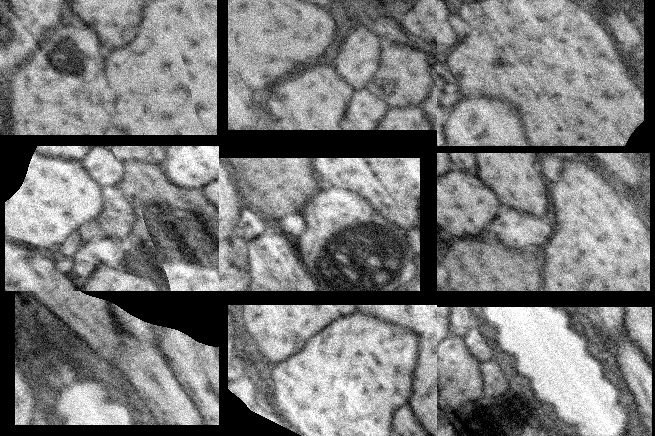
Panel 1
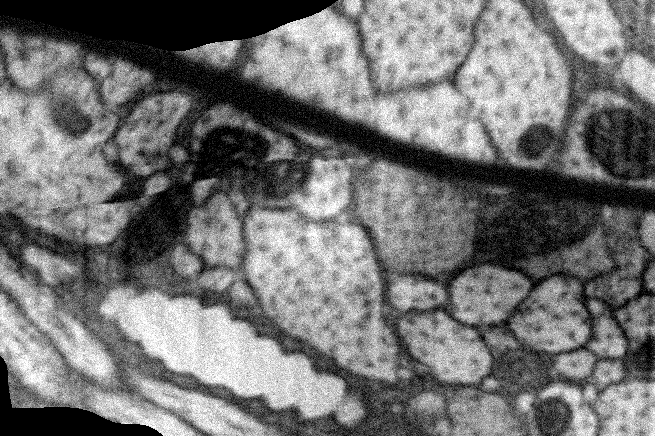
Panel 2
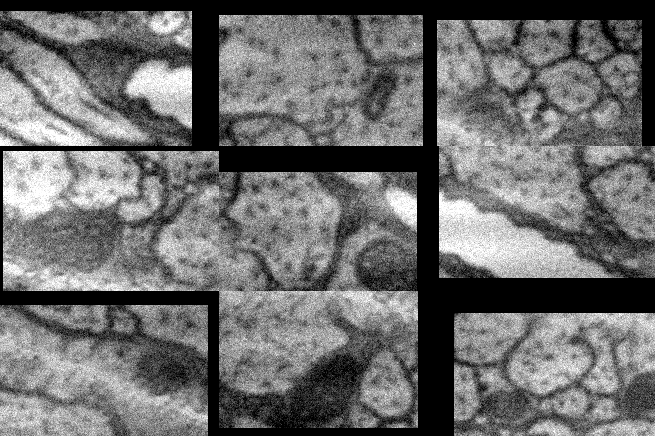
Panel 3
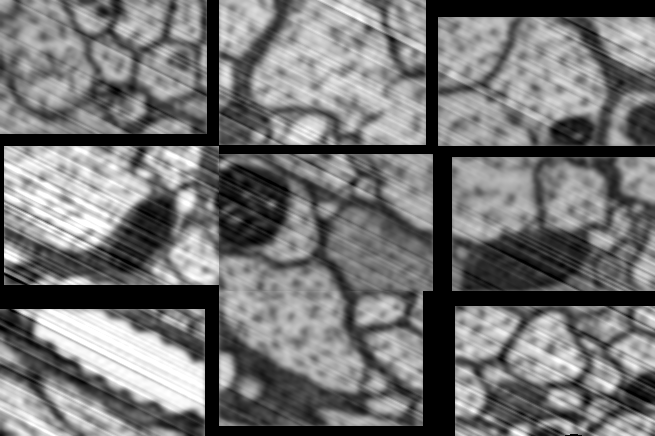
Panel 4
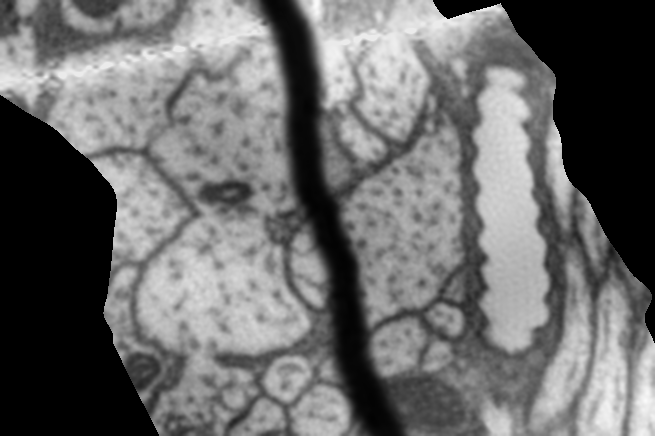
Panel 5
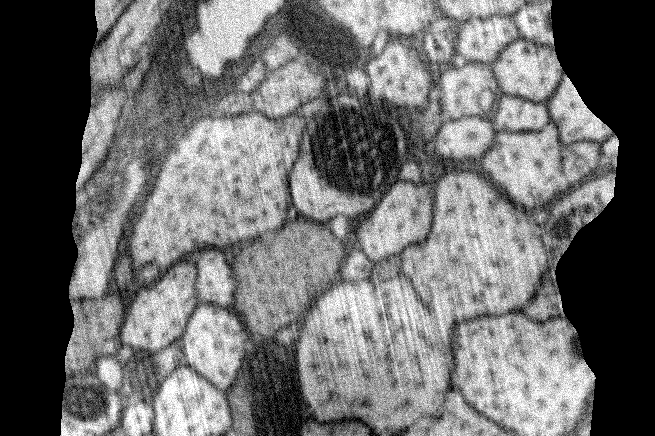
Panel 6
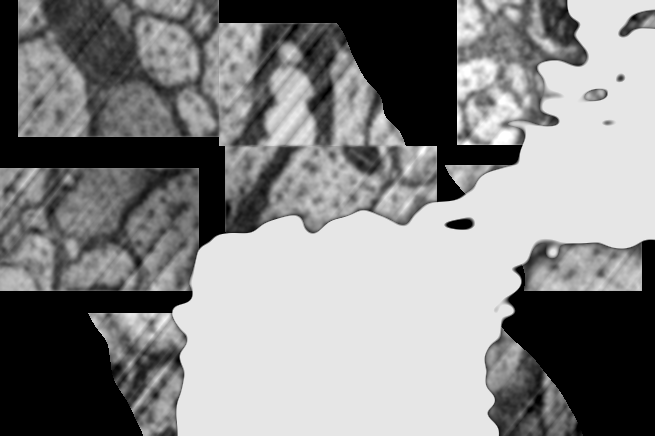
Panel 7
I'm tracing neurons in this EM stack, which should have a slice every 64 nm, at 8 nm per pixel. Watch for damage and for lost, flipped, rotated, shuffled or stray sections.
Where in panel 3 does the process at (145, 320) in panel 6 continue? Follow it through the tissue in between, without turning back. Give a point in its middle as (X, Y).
(644, 210)

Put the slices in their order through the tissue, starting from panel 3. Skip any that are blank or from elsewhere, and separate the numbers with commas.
3, 5, 2, 7, 4, 1, 6

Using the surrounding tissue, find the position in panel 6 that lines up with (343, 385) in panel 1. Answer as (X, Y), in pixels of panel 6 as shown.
(531, 373)

